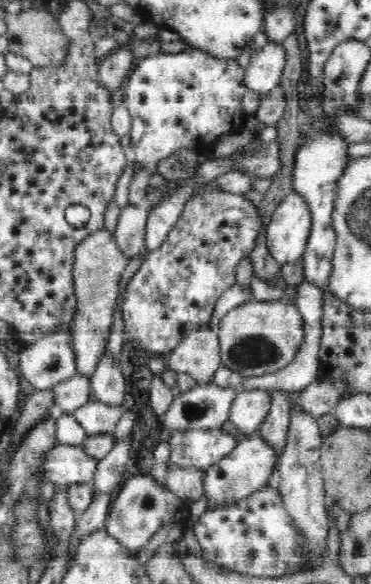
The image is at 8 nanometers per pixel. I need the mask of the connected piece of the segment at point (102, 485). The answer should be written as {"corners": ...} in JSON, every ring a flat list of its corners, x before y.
{"corners":[[127,435,113,446,109,455,98,460,99,467,91,481,91,485,94,486,94,497,109,494,119,485,119,480,123,479,123,470,126,470,129,461,129,453,131,453,130,435]]}

